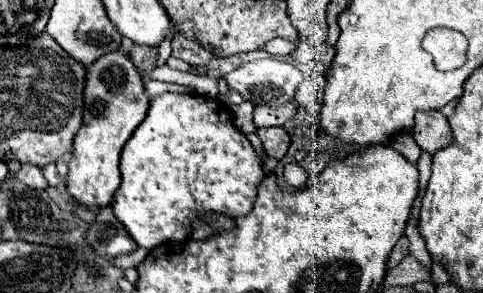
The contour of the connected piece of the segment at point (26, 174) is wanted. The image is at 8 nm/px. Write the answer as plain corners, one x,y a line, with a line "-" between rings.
30,163
22,165
22,169
16,175
16,179
20,179
22,183
26,183
32,189
46,189
48,187
48,181
44,179
42,167
36,167
36,165
30,165

